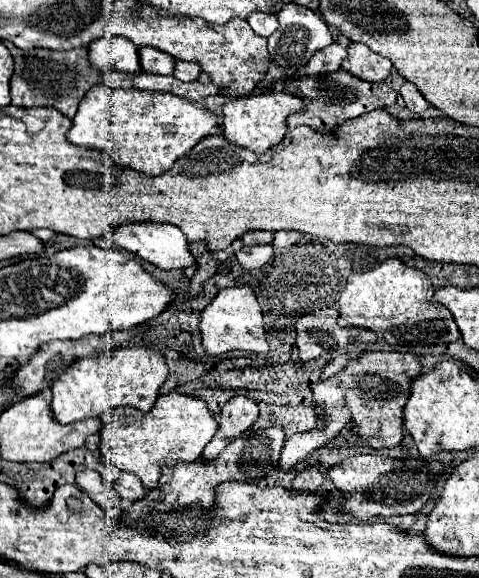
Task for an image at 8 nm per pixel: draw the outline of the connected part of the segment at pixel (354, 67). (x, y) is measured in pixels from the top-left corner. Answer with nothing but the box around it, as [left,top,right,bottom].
[341,42,393,82]

